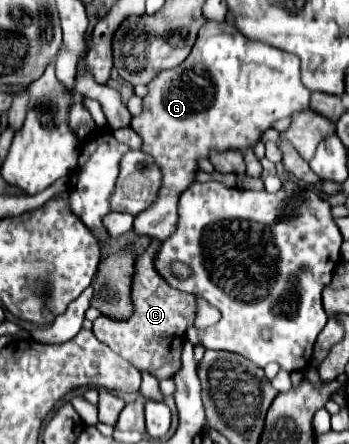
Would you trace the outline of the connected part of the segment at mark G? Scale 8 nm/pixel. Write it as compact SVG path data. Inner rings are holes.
M208 21L198 33L198 39L190 57L178 69L172 69L154 77L154 81L148 85L148 97L144 99L142 115L134 117L130 123L132 129L144 141L142 151L154 157L154 161L160 165L164 175L158 199L154 201L154 205L146 209L146 213L134 219L136 237L146 235L158 241L166 241L170 233L176 231L179 197L182 191L186 191L188 185L194 181L198 157L208 157L210 149L244 151L246 147L254 145L274 121L306 109L310 105L310 95L312 91L306 89L300 79L300 59L296 55L270 47L262 41L248 39L234 25Z

